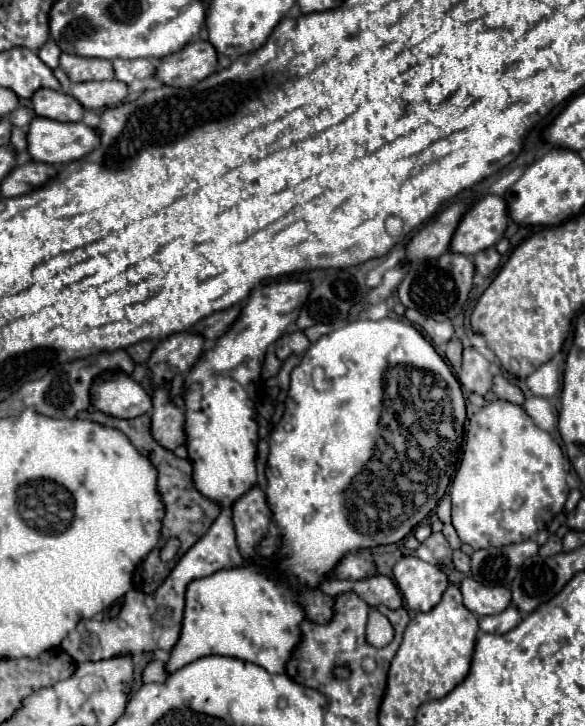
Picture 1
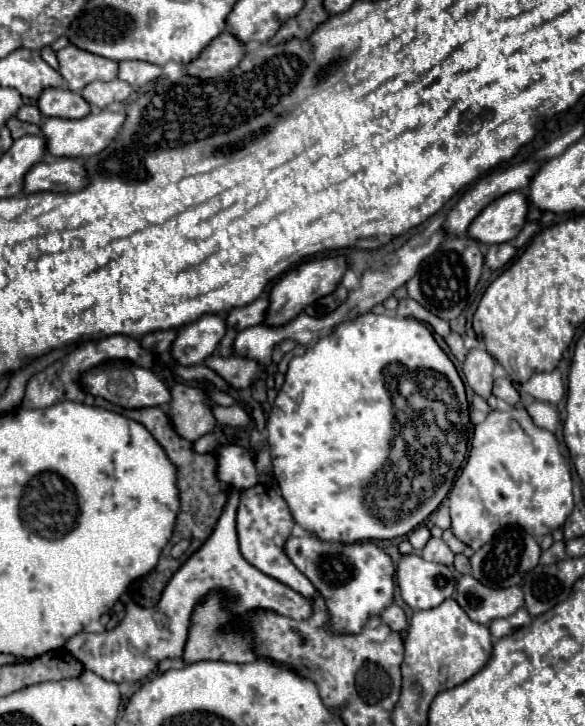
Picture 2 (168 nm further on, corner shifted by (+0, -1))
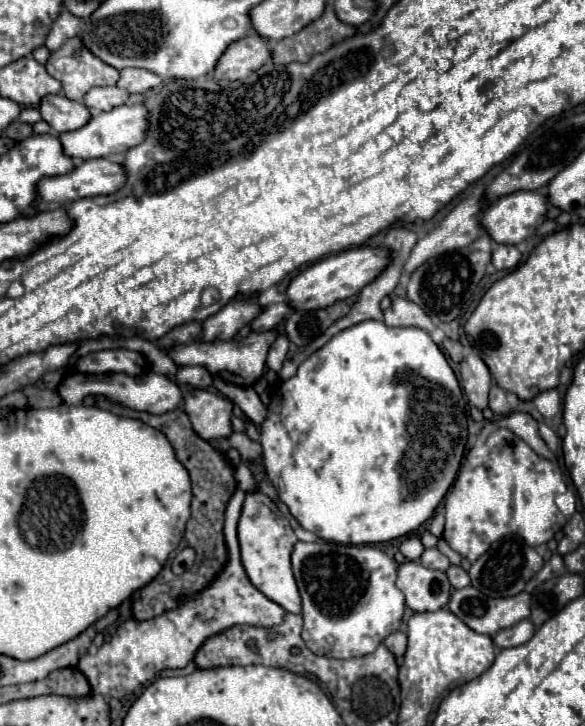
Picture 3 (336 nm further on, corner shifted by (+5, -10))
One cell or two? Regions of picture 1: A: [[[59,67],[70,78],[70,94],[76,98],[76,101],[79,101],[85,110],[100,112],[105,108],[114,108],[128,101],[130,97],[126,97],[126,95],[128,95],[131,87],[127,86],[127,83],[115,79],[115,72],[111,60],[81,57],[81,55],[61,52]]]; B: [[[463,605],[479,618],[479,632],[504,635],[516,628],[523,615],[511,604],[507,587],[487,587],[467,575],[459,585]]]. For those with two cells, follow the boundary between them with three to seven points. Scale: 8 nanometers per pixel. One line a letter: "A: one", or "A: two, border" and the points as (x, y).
A: two, border (114, 79), (85, 80), (71, 84)
B: two, border (511, 604), (501, 612), (478, 617)

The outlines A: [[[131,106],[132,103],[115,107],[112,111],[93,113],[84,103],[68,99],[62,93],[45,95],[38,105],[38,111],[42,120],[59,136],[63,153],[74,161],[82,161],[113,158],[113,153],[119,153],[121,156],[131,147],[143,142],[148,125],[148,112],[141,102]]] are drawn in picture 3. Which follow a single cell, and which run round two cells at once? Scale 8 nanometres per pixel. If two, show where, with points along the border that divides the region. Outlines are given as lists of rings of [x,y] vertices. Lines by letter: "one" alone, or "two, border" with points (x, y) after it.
A: two, border (93, 113), (88, 121), (80, 127), (57, 134)

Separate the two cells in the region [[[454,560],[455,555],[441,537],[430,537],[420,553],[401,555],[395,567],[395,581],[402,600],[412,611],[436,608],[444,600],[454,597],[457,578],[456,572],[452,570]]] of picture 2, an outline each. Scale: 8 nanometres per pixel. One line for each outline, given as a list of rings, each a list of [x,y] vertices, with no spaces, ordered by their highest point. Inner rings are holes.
[[[430,537],[426,546],[419,553],[424,560],[444,564],[444,566],[453,567],[455,555],[452,550],[444,543],[442,538]]]
[[[415,552],[406,556],[401,555],[395,567],[396,586],[400,589],[402,600],[412,611],[436,608],[444,600],[454,597],[456,578],[456,572],[449,566],[424,560],[422,555]]]

